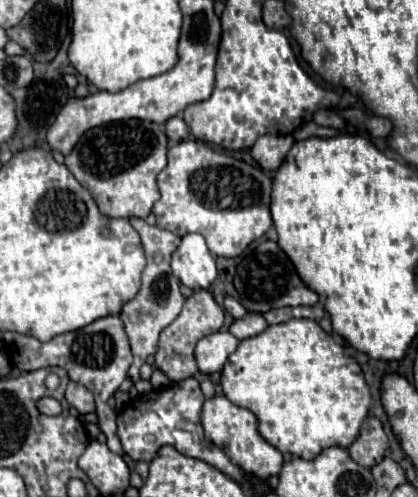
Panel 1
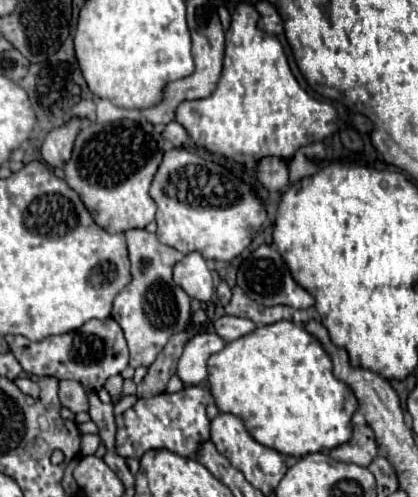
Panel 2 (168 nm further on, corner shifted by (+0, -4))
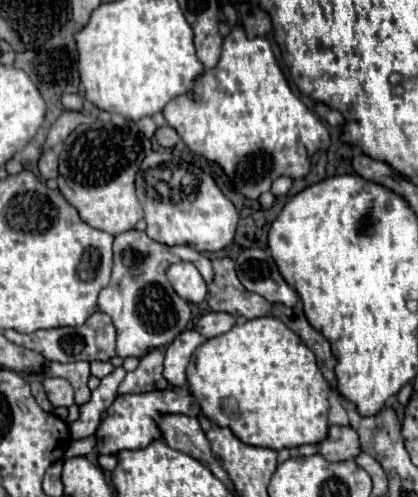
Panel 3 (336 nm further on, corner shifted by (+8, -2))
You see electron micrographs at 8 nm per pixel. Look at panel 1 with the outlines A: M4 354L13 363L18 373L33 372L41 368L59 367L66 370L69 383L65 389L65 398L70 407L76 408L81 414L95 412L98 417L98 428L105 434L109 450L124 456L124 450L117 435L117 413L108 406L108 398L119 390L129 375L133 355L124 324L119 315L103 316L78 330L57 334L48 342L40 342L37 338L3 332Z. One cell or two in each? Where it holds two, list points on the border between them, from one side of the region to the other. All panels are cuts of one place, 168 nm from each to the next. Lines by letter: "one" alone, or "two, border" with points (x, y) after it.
A: two, border (69, 381), (77, 381), (90, 392), (94, 400), (95, 411)

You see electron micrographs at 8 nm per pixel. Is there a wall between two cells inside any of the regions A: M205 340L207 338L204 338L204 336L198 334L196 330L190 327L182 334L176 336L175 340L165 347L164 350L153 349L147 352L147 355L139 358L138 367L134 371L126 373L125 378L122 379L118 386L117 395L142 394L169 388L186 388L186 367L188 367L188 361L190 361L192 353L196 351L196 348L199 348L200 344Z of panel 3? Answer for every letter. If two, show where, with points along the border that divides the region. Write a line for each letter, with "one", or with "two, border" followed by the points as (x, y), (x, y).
A: two, border (164, 350), (162, 375), (170, 387)

